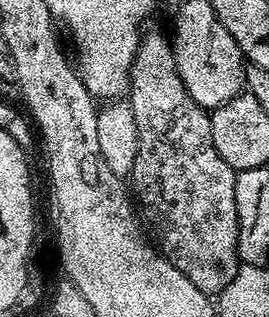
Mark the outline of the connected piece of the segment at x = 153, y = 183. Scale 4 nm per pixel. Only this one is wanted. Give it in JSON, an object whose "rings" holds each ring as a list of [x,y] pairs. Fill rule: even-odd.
{"rings":[[[148,32],[140,40],[140,45],[135,48],[130,56],[132,69],[130,70],[130,82],[128,83],[128,91],[126,93],[126,102],[132,107],[134,114],[134,126],[138,126],[138,152],[134,158],[134,166],[130,177],[130,192],[134,197],[135,203],[138,205],[139,215],[142,217],[143,223],[150,229],[151,235],[154,237],[155,243],[158,245],[164,256],[178,270],[182,270],[182,274],[186,274],[186,278],[190,278],[190,282],[194,282],[194,286],[198,286],[198,290],[202,290],[210,297],[215,297],[235,276],[235,272],[241,266],[241,258],[238,254],[238,210],[234,202],[234,182],[236,181],[237,171],[231,168],[225,162],[218,150],[214,150],[214,138],[210,134],[210,122],[212,117],[209,109],[198,106],[184,86],[176,69],[174,62],[174,54],[172,53],[172,42],[167,35],[164,36],[160,32]]]}

